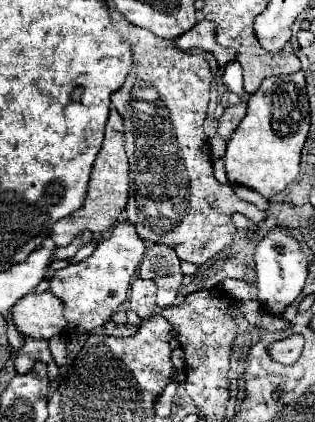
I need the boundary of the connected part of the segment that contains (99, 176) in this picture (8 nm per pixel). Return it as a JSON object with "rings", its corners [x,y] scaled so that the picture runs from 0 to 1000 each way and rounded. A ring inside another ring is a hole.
{"rings":[[[371,263],[346,268],[346,287],[333,301],[333,334],[327,348],[295,386],[295,405],[289,405],[289,424],[283,424],[283,443],[276,443],[276,467],[257,495],[244,495],[238,505],[225,505],[219,514],[187,519],[168,533],[162,547],[162,566],[181,585],[206,585],[219,581],[238,557],[263,552],[263,547],[289,547],[289,552],[333,552],[352,533],[365,533],[378,505],[397,495],[410,467],[410,386],[403,386],[403,367],[397,367],[397,320],[390,320],[390,277]]]}

